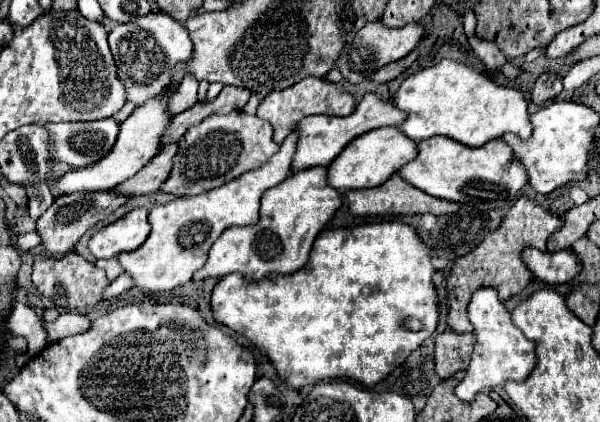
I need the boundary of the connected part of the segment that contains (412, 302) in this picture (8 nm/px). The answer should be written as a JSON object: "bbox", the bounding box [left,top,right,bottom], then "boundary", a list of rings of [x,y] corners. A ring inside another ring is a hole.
{"bbox":[211,222,439,390],"boundary":[[[373,222],[373,224],[351,226],[351,228],[331,228],[331,230],[323,230],[317,236],[317,240],[313,242],[309,262],[303,266],[303,270],[297,270],[297,272],[285,274],[285,276],[277,276],[277,274],[267,276],[259,282],[245,282],[241,274],[229,274],[229,276],[221,278],[211,292],[211,312],[213,312],[213,318],[217,324],[223,324],[229,330],[245,336],[259,352],[263,352],[269,358],[269,362],[273,364],[273,368],[277,370],[277,374],[283,378],[287,388],[301,390],[303,386],[309,386],[315,382],[335,380],[335,378],[345,378],[345,376],[347,376],[347,380],[359,382],[363,386],[375,386],[385,376],[389,376],[401,362],[405,362],[405,358],[415,348],[419,348],[425,338],[429,338],[433,334],[433,330],[437,326],[437,318],[439,318],[437,292],[431,282],[433,274],[435,274],[435,268],[431,266],[431,254],[427,254],[427,246],[423,246],[417,232],[403,222]]]}

